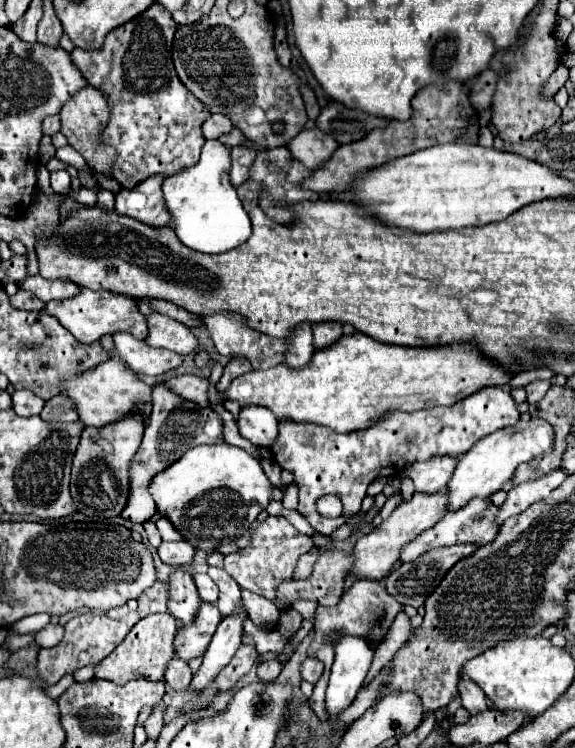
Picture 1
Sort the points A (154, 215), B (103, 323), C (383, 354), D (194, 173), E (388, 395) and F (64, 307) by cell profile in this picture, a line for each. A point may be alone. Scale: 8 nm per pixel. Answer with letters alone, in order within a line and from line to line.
A
B F
C E
D

